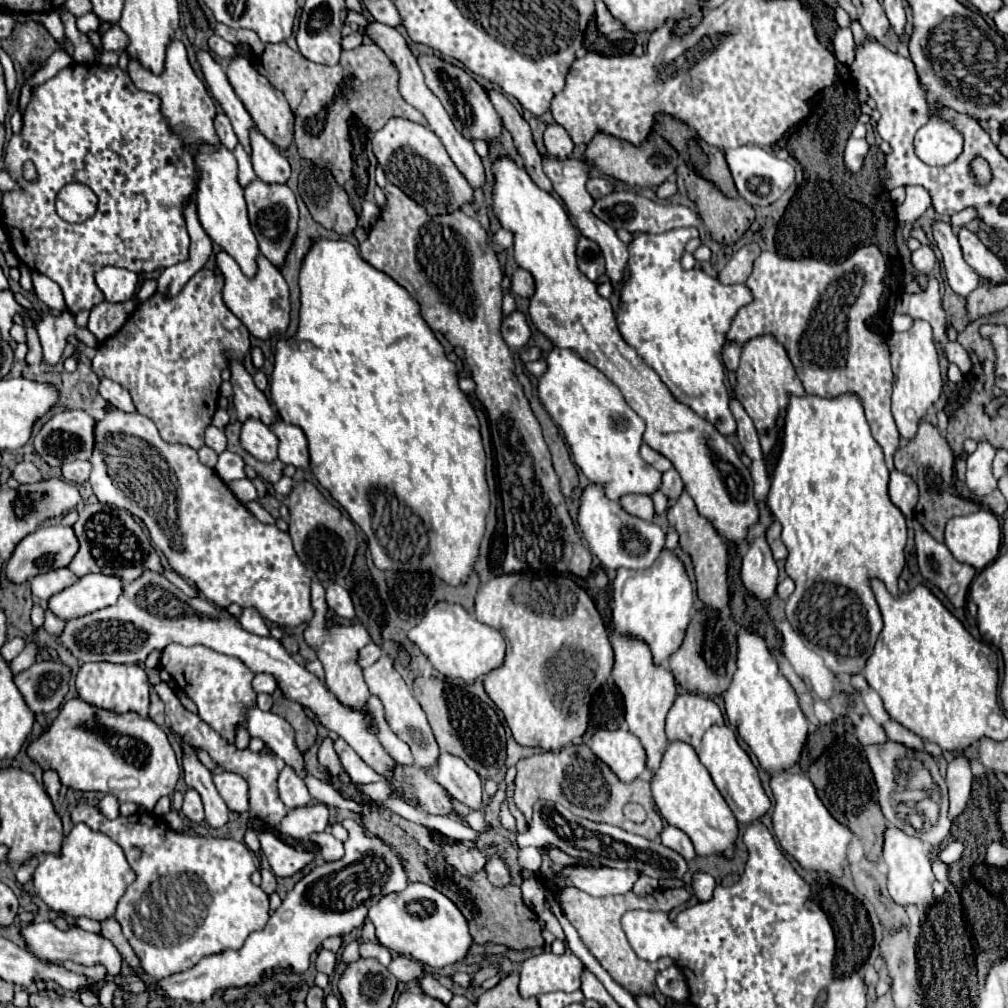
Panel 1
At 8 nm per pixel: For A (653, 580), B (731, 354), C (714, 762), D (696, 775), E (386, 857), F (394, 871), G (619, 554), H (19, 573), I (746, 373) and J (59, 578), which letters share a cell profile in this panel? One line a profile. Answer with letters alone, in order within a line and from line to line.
A
B
C
D
E F
G
H
I
J

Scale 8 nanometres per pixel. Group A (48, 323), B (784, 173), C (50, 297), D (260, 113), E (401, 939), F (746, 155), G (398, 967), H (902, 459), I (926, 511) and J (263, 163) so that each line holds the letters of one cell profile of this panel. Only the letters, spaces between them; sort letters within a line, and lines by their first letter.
A
B F
C
D
E
G
H I
J

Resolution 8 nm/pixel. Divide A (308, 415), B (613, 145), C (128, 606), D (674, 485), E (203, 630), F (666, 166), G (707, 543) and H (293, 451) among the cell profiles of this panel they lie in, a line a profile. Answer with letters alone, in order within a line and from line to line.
A
B F
C E
D
G
H

